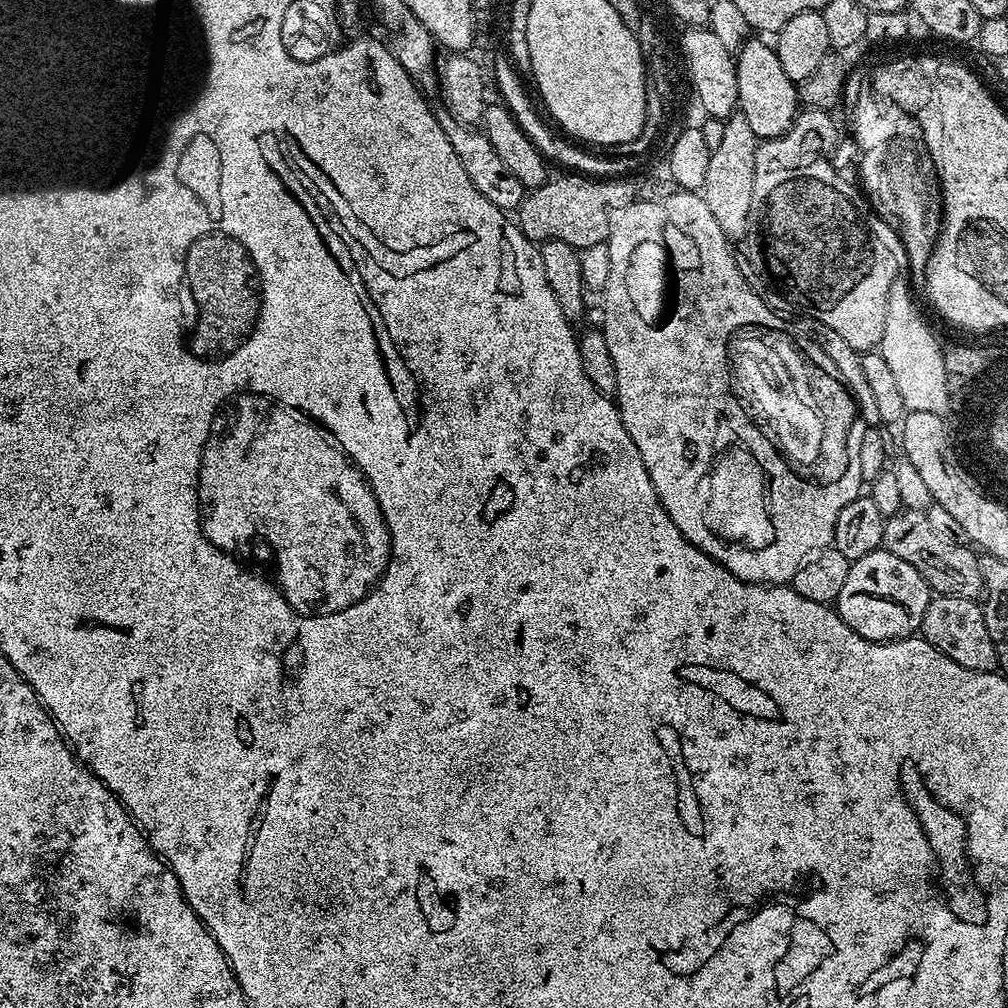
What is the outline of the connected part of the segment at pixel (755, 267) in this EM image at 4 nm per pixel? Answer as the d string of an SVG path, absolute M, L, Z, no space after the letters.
M746 252L737 253L735 257L736 265L741 274L743 274L744 280L747 281L748 285L755 290L755 293L762 298L766 306L769 306L771 312L778 314L784 320L788 320L790 323L794 324L795 329L798 330L799 333L810 337L811 340L823 350L823 353L834 362L835 366L838 367L838 372L841 379L844 381L845 387L848 388L849 392L852 393L856 399L857 409L860 411L865 425L879 425L882 422L882 418L878 411L878 405L875 403L874 394L871 393L871 387L868 385L867 379L863 373L861 362L862 354L854 350L854 348L850 346L850 342L843 340L843 337L841 337L839 333L835 333L835 331L824 322L819 322L819 320L813 316L797 312L792 302L771 284L771 276L767 270L765 270L764 265L761 264L760 258L751 258Z

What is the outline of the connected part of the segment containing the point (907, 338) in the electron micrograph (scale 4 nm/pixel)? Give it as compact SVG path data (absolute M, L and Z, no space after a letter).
M898 278L890 286L886 302L886 330L878 350L896 375L898 387L902 389L902 400L906 402L909 412L937 412L946 403L944 367L939 349L941 341L932 333L923 314L916 309L912 295L914 292L907 279Z

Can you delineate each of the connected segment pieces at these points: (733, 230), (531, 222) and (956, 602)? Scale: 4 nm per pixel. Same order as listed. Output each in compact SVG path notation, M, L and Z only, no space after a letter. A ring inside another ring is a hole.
M739 114L729 116L724 126L722 143L718 150L710 154L710 170L706 170L702 195L706 206L710 206L710 214L714 214L714 222L718 222L729 241L736 242L739 236L747 237L750 232L758 137L750 127L750 122L746 122L746 118Z
M576 175L580 176L549 179L541 188L531 189L525 195L518 209L518 227L526 239L533 242L566 242L572 250L585 250L584 248L592 248L595 244L603 245L607 241L610 227L608 204L623 206L629 203L637 195L636 188L632 184L627 184L627 179L624 178L616 178L609 182L604 178Z
M933 595L920 623L920 632L923 639L930 641L938 650L942 650L946 658L954 658L958 666L966 666L966 670L979 672L997 671L996 647L990 638L990 630L986 630L984 609L977 601L970 598Z

